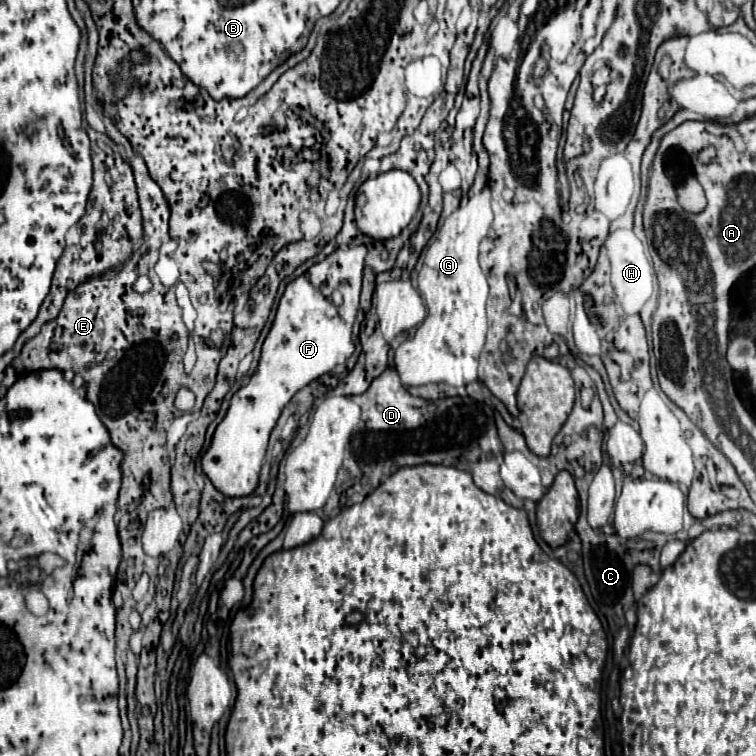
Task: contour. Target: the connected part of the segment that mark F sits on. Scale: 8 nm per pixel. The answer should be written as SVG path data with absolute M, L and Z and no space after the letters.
M363 245L337 249L287 285L273 327L263 343L259 367L249 383L231 397L229 411L217 425L211 447L201 457L203 473L219 491L223 491L223 495L245 497L255 491L269 435L283 407L299 389L353 355L355 345L351 339L351 327L359 311L365 255L367 247Z

